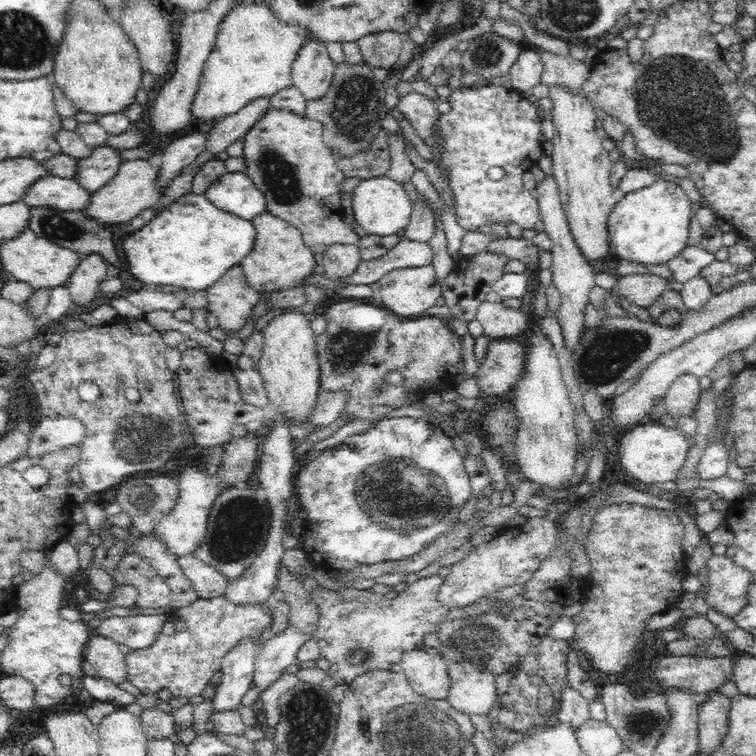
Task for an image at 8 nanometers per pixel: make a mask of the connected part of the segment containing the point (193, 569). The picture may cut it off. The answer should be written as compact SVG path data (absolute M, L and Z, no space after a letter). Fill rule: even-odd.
M191 554L180 556L177 561L181 566L182 572L193 584L198 599L217 598L224 595L229 581L227 576Z

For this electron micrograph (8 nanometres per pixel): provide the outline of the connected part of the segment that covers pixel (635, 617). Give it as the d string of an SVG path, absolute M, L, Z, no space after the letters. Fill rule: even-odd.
M614 504L602 508L594 518L585 542L590 558L589 579L581 582L581 599L584 609L574 616L575 631L569 646L577 652L592 656L596 669L607 674L607 679L621 681L622 673L638 660L638 644L646 631L646 621L654 614L664 613L677 607L687 590L683 586L688 576L688 557L683 552L684 524L672 511L650 508L638 504Z

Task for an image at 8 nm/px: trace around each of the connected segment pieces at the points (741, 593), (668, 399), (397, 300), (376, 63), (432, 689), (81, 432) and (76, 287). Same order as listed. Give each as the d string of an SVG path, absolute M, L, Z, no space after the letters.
M713 554L706 563L708 572L703 583L707 583L708 591L704 589L703 598L709 607L733 619L748 604L746 594L752 573L736 566L725 554Z
M681 374L670 388L666 390L666 394L656 402L654 406L653 416L656 420L660 418L661 412L665 410L675 420L682 415L689 416L692 408L699 401L699 378L691 374Z
M432 263L392 270L378 282L377 300L399 317L421 317L441 297L440 280Z
M388 30L388 32L364 36L358 40L357 44L363 61L371 68L384 68L391 72L397 68L403 42L403 34Z
M414 649L401 654L401 670L407 683L423 697L446 699L451 687L448 662L441 656L432 655L423 649Z
M46 416L31 430L31 433L25 457L39 458L50 452L64 450L66 446L79 445L85 435L85 426L77 418Z
M98 253L81 256L78 266L72 274L66 286L70 291L74 305L86 306L96 298L98 285L106 278L108 263Z

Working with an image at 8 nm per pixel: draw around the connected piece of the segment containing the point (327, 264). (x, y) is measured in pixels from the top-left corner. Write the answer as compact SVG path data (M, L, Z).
M338 243L322 252L325 276L333 280L344 280L356 272L358 263L363 259L356 245Z

